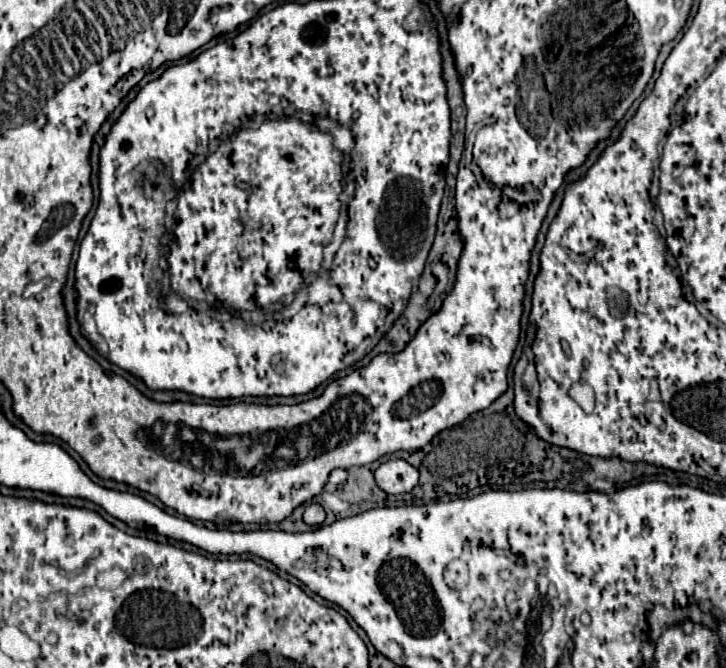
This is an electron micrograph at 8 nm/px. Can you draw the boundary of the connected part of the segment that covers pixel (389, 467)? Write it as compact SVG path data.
M388 460L376 470L376 484L386 494L406 494L418 484L418 470L406 460Z

